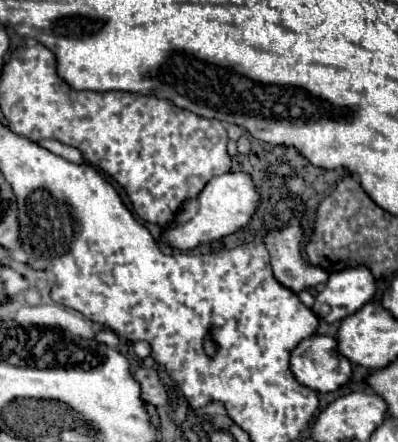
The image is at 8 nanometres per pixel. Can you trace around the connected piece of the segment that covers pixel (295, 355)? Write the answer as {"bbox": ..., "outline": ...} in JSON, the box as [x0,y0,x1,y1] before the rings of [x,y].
{"bbox":[290,335,352,393],"outline":[[[328,335],[304,339],[292,351],[290,367],[302,385],[320,393],[336,391],[352,377],[352,363],[338,353],[336,339]]]}

